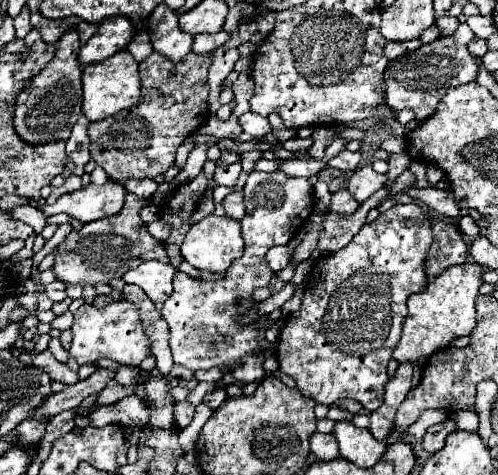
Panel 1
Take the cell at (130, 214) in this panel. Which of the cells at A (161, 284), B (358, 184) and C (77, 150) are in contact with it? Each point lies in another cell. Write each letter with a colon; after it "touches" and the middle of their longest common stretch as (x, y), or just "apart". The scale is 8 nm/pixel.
A: touches (144, 262)
B: apart
C: apart

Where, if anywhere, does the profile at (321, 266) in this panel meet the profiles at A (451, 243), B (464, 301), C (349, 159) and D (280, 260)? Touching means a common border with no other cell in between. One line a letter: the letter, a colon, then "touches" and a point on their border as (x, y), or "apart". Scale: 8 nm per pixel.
A: touches (424, 258)
B: touches (405, 316)
C: apart
D: apart

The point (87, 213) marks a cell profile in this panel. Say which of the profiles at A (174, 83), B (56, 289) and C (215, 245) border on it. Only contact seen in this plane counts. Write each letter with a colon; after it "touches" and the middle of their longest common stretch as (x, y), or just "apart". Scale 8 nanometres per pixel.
A: touches (116, 181)
B: apart
C: apart

